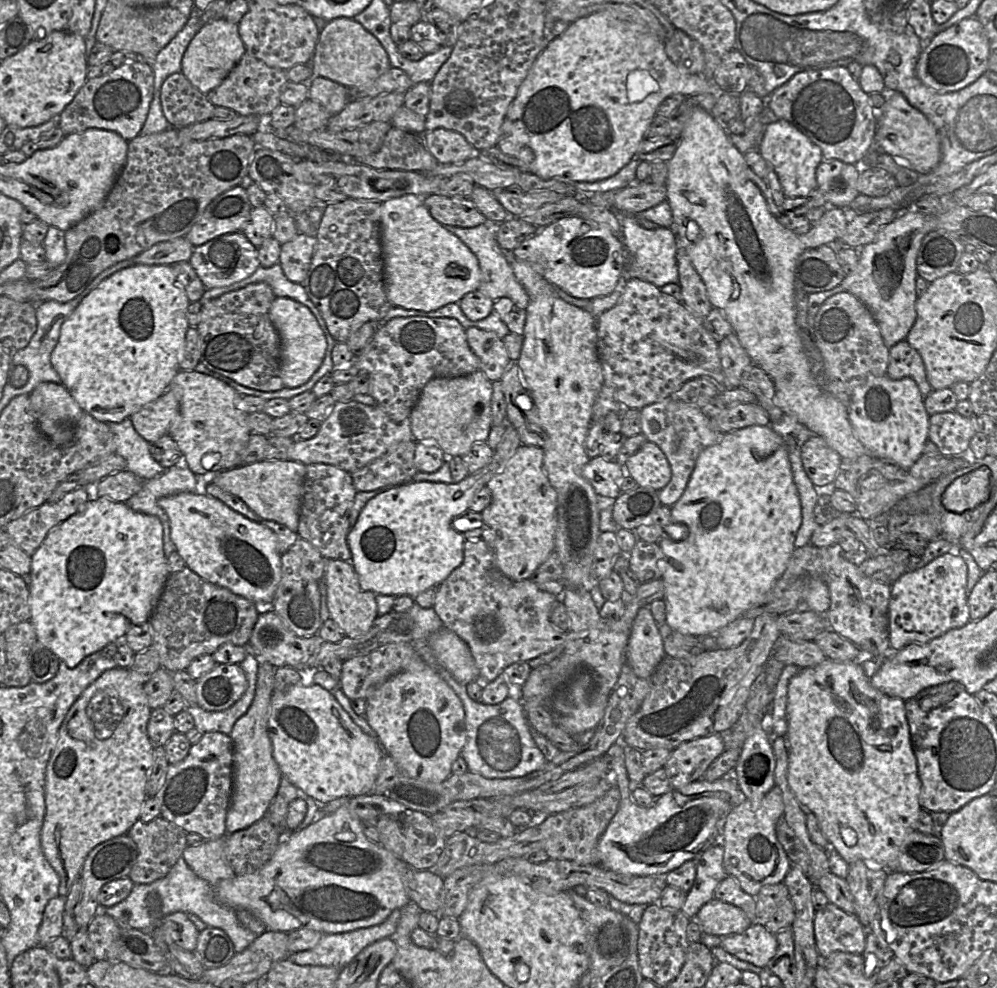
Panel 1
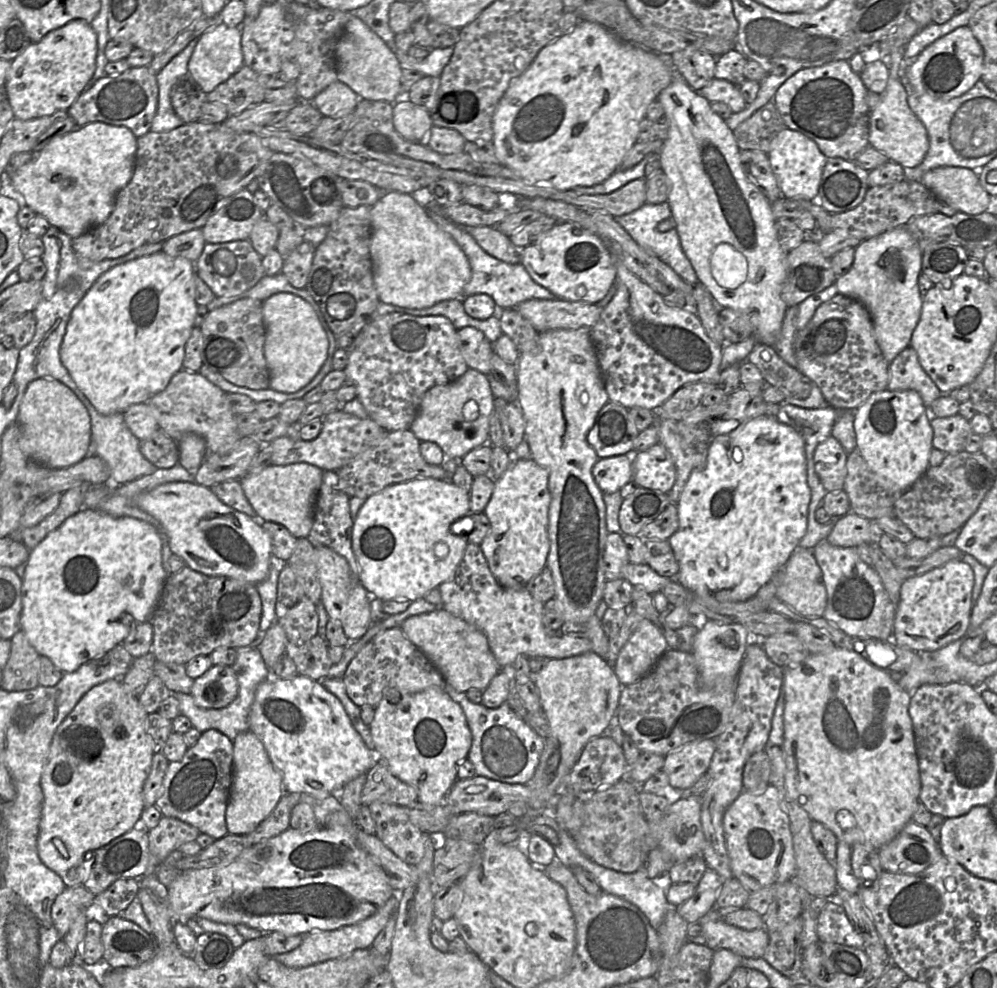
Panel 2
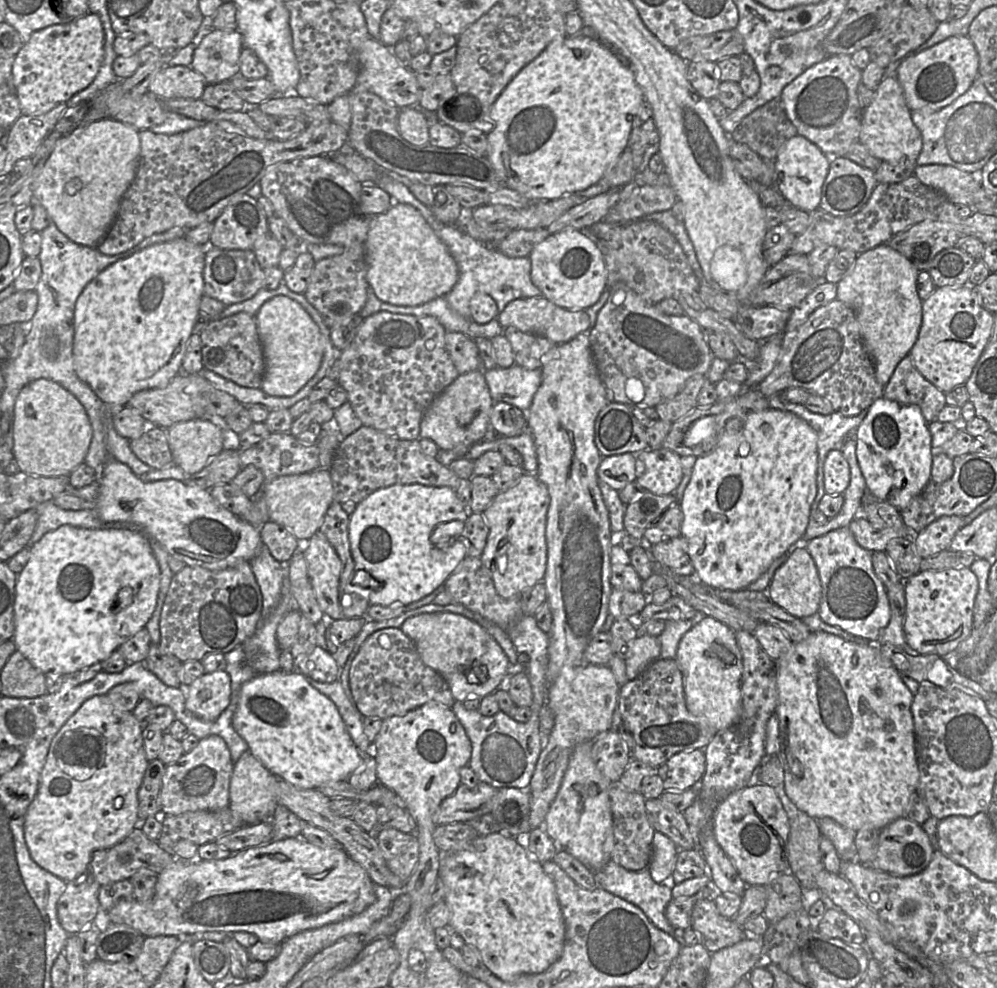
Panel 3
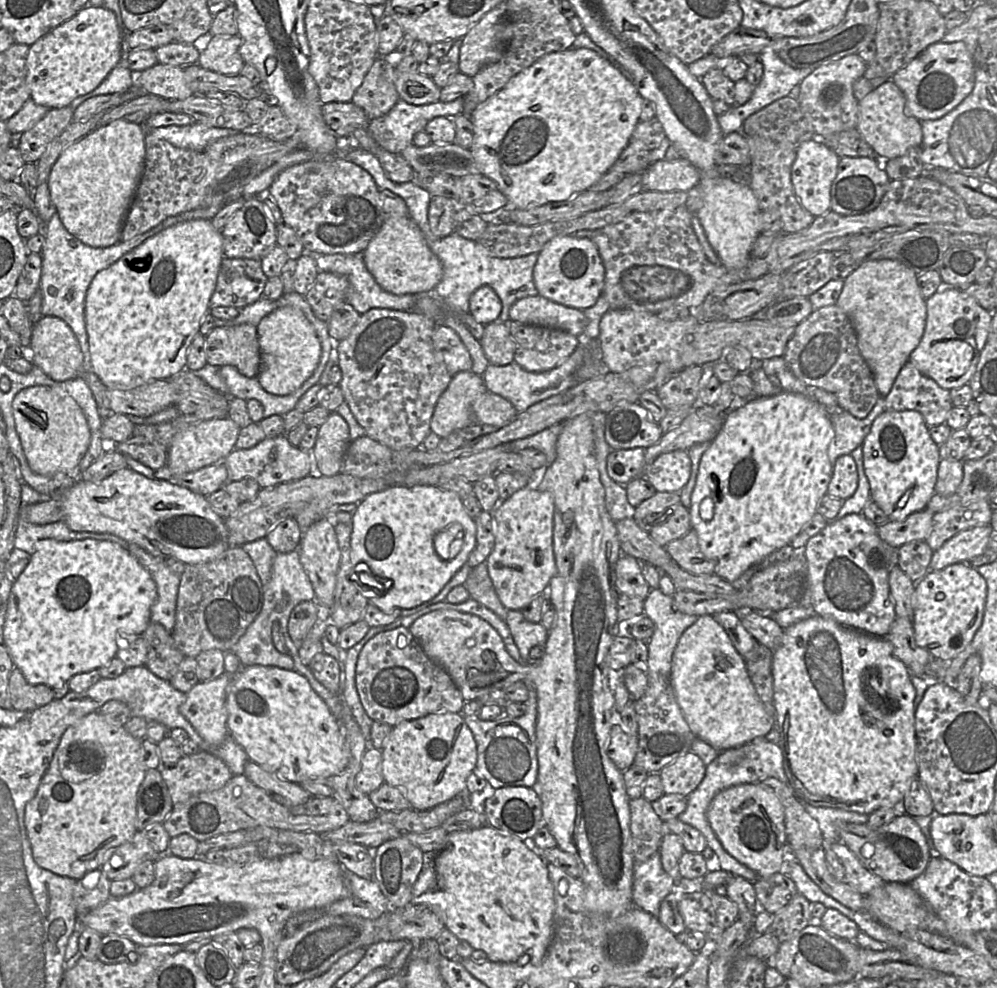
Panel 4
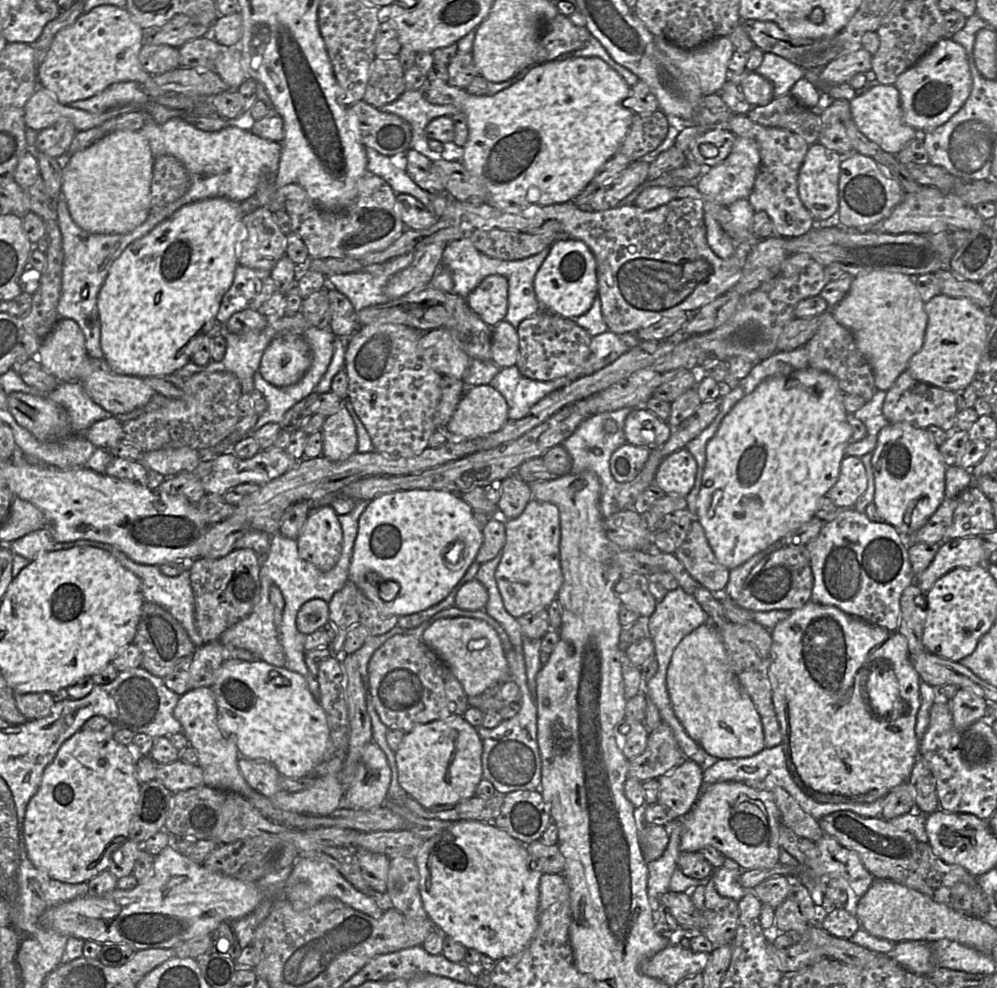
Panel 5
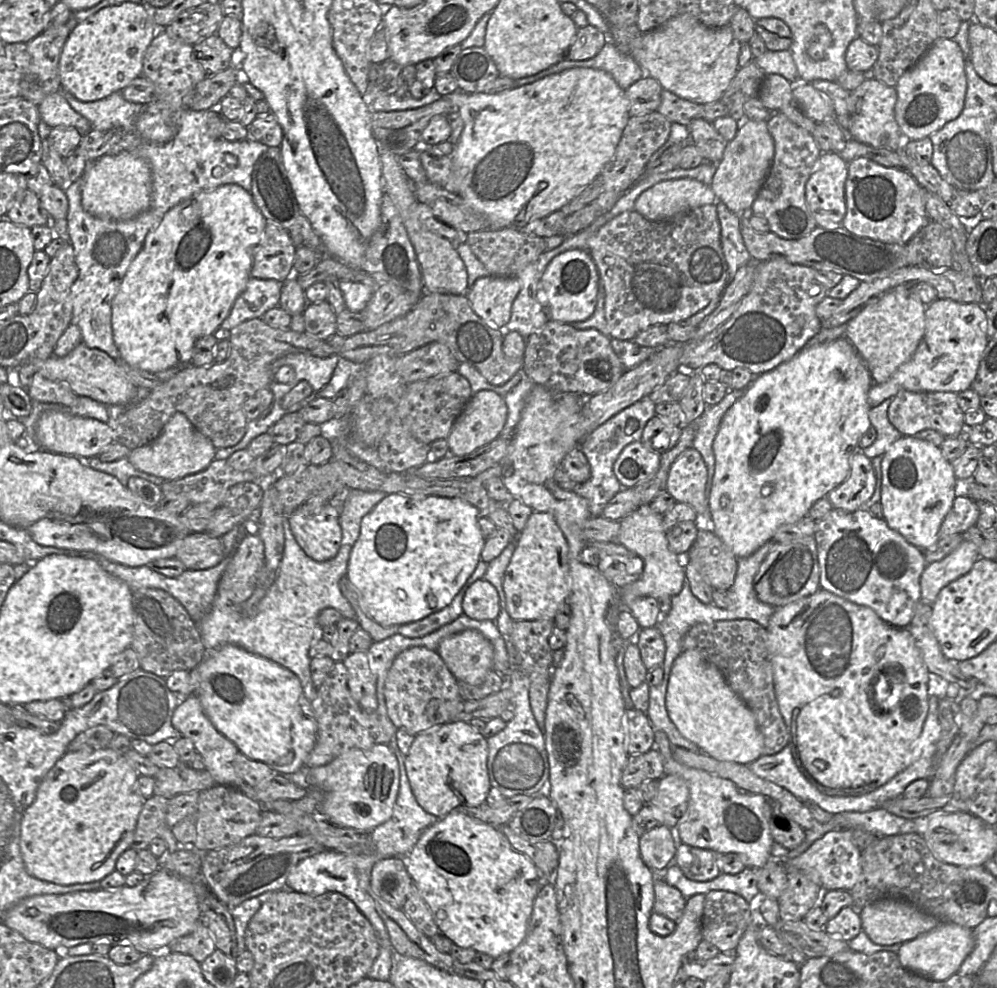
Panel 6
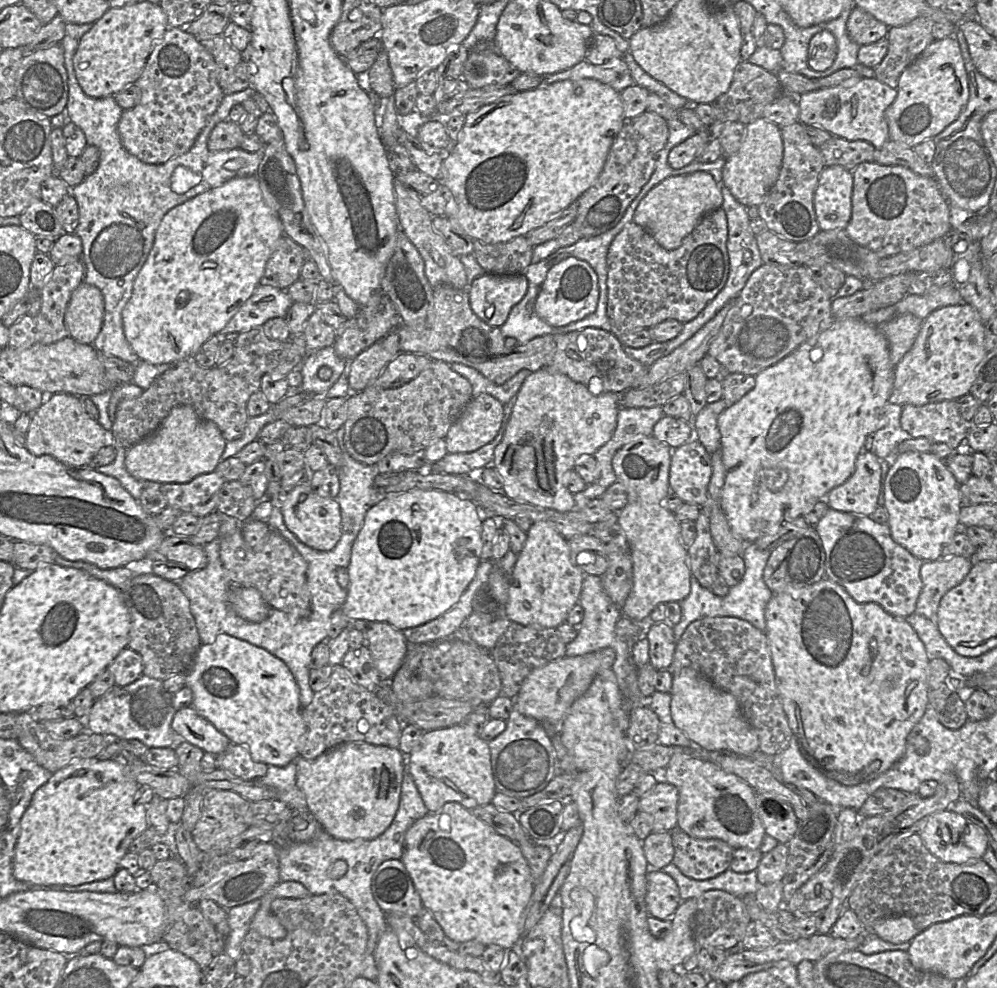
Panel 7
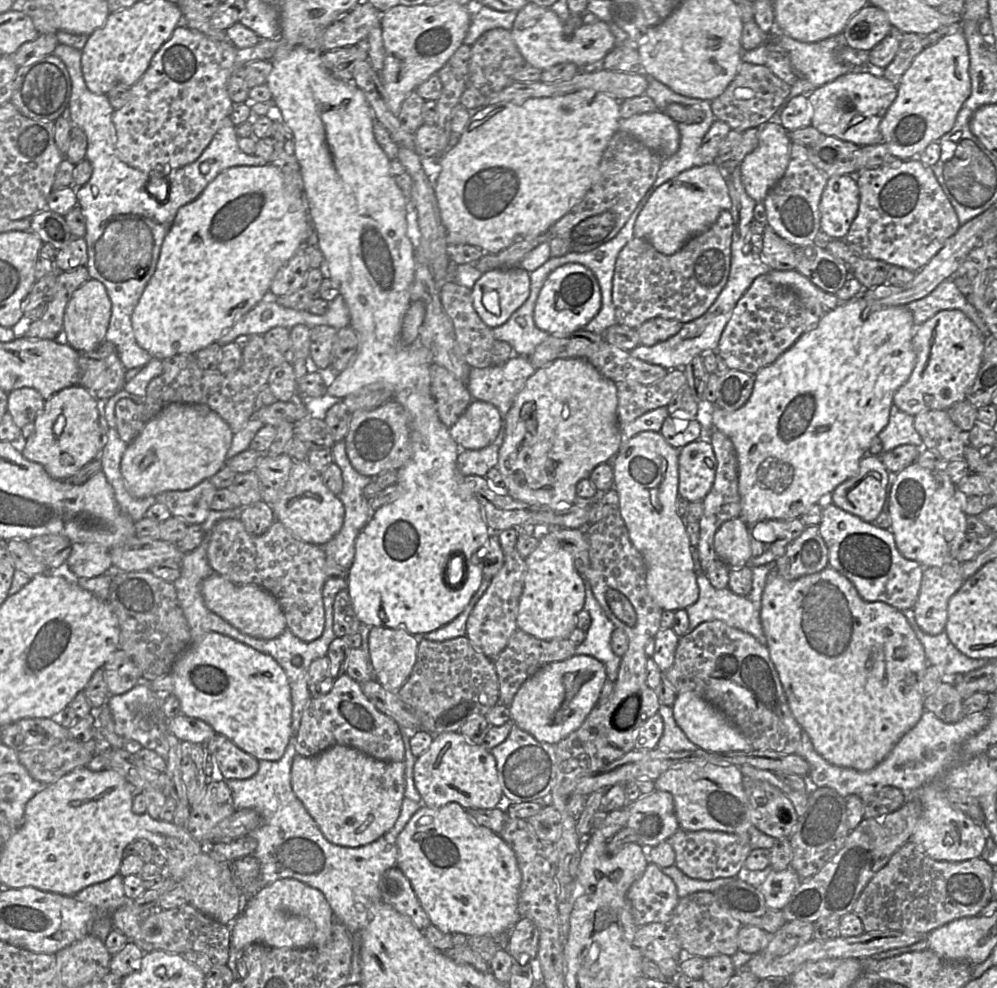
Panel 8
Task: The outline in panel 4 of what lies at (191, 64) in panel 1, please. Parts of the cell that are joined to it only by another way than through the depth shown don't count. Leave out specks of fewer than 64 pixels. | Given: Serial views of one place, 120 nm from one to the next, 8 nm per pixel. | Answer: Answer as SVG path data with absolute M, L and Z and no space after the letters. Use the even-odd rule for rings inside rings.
M238 34L212 36L207 47L200 52L197 64L219 74L236 76L245 64L239 52L241 44L242 39Z

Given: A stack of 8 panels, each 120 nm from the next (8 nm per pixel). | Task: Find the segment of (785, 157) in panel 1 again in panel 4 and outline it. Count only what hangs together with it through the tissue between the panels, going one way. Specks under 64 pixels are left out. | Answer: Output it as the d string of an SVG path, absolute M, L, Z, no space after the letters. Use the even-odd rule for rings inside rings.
M816 137L796 148L796 159L791 167L791 182L801 206L814 217L830 211L831 186L837 175L839 161L840 157Z

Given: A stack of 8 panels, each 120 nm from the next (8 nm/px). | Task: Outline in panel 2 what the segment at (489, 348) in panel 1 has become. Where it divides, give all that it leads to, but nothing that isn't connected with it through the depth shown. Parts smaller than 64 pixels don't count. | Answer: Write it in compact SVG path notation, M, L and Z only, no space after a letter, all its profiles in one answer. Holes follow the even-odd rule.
M464 327L457 333L460 351L468 368L489 375L490 361L494 353L493 343L481 331L473 327Z

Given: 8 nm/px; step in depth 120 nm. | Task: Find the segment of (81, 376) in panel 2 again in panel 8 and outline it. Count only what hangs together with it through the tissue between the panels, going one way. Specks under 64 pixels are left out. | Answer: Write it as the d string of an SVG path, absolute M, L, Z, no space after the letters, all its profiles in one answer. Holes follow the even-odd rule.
M270 163L263 166L237 166L222 171L194 201L178 210L164 238L155 273L147 283L131 316L132 328L138 345L152 357L162 360L176 354L195 353L216 342L242 315L269 293L270 285L278 270L310 241L312 233L313 225L309 217L308 202L302 180L301 186L298 186L295 177L284 177L282 171Z

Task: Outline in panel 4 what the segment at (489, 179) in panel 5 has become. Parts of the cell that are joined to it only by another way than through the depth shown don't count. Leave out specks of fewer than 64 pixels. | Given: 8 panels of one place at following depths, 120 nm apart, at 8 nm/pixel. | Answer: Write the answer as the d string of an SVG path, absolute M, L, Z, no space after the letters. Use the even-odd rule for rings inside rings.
M569 48L560 52L549 53L530 67L514 76L495 95L480 104L471 114L474 136L470 147L480 174L494 181L509 202L509 208L526 210L551 202L567 201L589 189L615 163L621 152L631 140L632 133L639 122L641 96L635 85L629 81L610 61L588 48ZM395 68L394 83L399 98L409 104L426 105L439 101L441 88L434 83L432 77Z

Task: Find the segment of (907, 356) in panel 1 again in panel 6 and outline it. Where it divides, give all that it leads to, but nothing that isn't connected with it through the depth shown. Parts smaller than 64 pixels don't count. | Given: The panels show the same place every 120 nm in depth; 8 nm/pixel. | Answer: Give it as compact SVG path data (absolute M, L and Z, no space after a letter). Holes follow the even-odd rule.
M900 390L888 408L890 423L903 435L914 436L932 429L945 438L958 438L963 431L968 431L964 422L964 413L958 405L958 396L954 392L911 392Z

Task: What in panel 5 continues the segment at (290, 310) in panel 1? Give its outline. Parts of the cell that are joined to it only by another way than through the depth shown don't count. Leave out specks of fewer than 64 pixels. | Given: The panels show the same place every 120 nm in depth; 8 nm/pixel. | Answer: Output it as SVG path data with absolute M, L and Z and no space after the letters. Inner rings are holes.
M281 333L265 349L259 373L276 387L286 387L298 382L311 365L310 349L299 335Z

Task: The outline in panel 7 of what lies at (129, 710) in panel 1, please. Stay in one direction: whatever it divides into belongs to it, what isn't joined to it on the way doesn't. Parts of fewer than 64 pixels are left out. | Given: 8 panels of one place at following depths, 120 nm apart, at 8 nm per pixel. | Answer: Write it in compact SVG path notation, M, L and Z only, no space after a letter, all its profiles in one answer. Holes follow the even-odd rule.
M97 758L76 760L52 774L47 783L42 785L34 793L32 800L24 812L20 821L20 834L16 843L13 859L13 875L17 880L43 886L69 885L78 886L80 884L105 880L115 875L120 868L121 859L128 853L131 842L141 833L148 829L146 806L136 800L136 792L140 784L130 774L127 764L113 760L99 760Z

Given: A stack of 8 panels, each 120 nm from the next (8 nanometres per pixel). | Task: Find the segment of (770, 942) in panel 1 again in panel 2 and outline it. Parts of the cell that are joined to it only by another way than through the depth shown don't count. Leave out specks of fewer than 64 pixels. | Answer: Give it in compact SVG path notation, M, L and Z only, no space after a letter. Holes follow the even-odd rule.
M717 908L709 911L698 923L706 939L706 945L713 951L728 949L744 958L760 958L763 957L769 943L767 930L744 930L729 925Z

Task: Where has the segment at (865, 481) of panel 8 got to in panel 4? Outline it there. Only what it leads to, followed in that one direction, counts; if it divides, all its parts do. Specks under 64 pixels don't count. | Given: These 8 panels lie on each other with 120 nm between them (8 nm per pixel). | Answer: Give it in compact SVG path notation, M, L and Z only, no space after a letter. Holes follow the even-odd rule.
M848 455L837 458L827 493L835 498L846 500L850 498L858 487L858 472L855 460Z

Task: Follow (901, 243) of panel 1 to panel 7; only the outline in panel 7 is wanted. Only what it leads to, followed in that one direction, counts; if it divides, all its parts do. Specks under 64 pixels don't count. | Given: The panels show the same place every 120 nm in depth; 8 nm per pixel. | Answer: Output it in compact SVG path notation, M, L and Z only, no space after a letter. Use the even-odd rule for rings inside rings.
M904 314L878 326L888 342L890 359L894 366L911 349L923 321L912 314Z

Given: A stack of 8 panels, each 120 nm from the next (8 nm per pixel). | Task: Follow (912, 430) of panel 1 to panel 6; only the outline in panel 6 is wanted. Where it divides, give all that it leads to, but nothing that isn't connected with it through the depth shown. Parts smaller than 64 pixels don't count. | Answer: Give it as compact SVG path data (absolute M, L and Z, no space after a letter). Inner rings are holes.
M903 436L883 455L881 471L880 503L888 527L902 535L910 544L927 551L939 540L941 524L952 508L955 497L961 492L961 485L954 474L952 464L943 457L941 449L934 444L913 436Z

